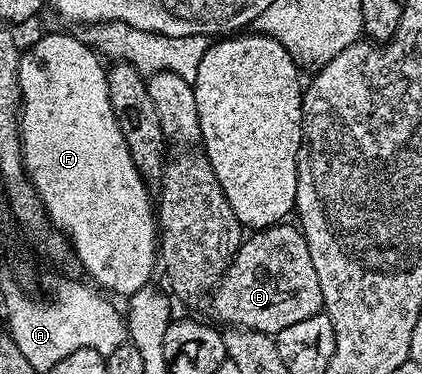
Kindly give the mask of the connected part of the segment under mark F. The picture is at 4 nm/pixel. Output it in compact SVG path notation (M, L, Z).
M47 33L44 35L40 41L35 41L31 46L24 48L22 50L22 57L20 59L20 73L19 73L19 83L20 83L20 95L22 97L22 108L21 108L21 126L22 126L22 139L23 139L23 159L24 167L26 169L27 176L30 182L34 185L36 192L39 194L39 200L43 203L46 208L46 216L49 218L50 224L55 224L57 228L64 229L59 230L65 234L66 240L69 242L70 248L73 250L74 256L79 256L79 261L81 264L87 268L87 273L92 277L90 280L94 282L100 290L108 291L107 289L112 289L115 293L124 293L124 295L130 295L135 293L141 287L145 287L152 280L151 272L154 271L155 265L157 269L157 246L160 244L160 228L157 224L157 209L153 204L153 197L151 201L151 193L149 190L148 182L144 181L143 177L137 171L137 167L133 163L133 159L129 155L129 147L125 143L125 139L121 135L121 127L117 127L117 119L113 115L113 107L109 103L109 87L107 86L107 69L105 68L104 62L101 60L100 54L96 50L92 49L90 45L87 44L86 40L80 39L79 41L75 37L70 37L67 33Z

